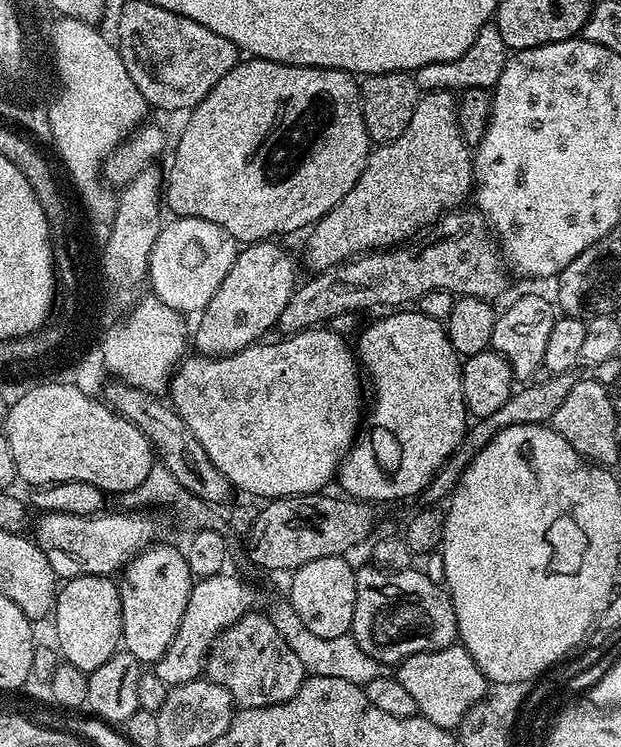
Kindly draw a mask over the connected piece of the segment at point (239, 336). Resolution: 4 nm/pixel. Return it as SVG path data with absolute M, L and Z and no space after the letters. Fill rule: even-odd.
M261 242L241 247L236 254L234 266L230 266L230 274L222 278L222 286L218 286L218 294L210 298L210 302L199 313L200 320L194 324L194 348L201 356L229 356L238 350L250 347L251 344L263 341L271 328L280 323L282 310L286 310L286 302L290 302L292 293L298 287L296 280L296 264L292 256L276 242Z

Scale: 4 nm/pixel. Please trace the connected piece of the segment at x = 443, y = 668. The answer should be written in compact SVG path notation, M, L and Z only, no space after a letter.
M459 642L442 650L410 654L410 658L395 665L394 675L414 698L417 713L434 722L434 726L449 730L459 728L466 710L483 700L490 687L489 680L482 674L482 670L478 670L468 651Z

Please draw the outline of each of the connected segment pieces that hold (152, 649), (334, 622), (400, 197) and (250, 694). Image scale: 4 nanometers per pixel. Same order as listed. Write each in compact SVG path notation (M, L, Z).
M153 542L143 548L132 557L128 567L123 569L119 577L120 597L122 598L122 641L123 647L134 658L140 661L141 665L152 666L170 646L174 640L174 634L178 634L178 626L182 622L182 614L186 614L186 602L192 593L194 577L190 566L186 562L183 551L178 547L171 548L168 544Z
M344 556L318 558L291 573L292 585L286 592L286 599L294 606L298 618L302 618L306 630L318 634L318 638L338 638L351 633L356 601L356 568L346 561Z
M450 92L423 93L414 110L414 118L410 118L410 126L406 126L398 138L369 151L368 164L358 182L354 182L350 194L346 194L334 210L316 221L307 233L304 264L309 268L309 273L325 272L327 268L334 268L366 252L397 247L435 224L446 210L457 209L467 196L469 199L474 188L474 156L470 146L460 137L456 102L457 97Z
M253 610L220 632L205 660L207 679L222 686L239 709L284 704L301 689L308 674L268 616L258 613Z

